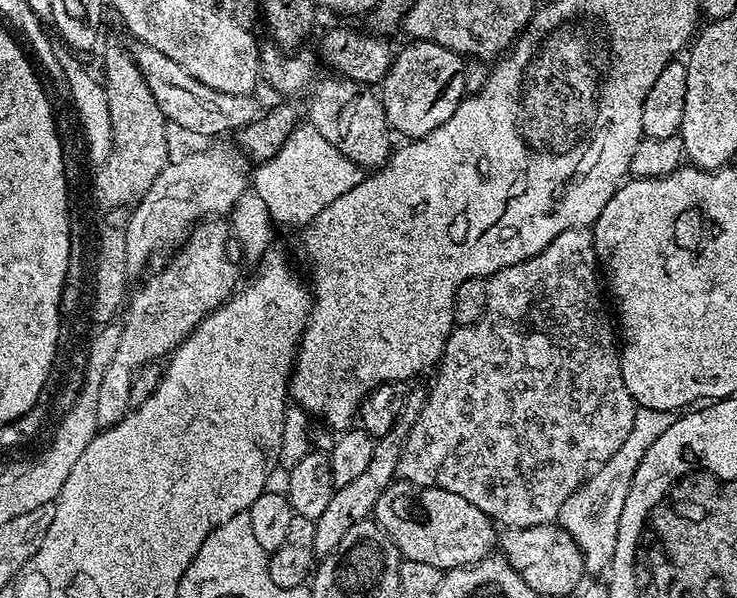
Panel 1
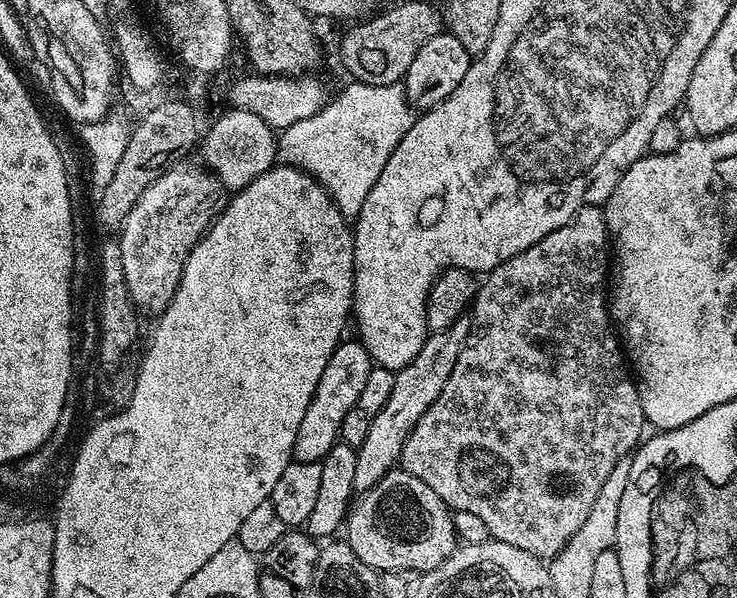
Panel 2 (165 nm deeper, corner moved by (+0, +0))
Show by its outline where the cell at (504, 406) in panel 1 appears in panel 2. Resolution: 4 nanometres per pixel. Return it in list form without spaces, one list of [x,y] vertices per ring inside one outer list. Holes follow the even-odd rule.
[[[588,204],[578,210],[570,222],[546,234],[542,242],[534,242],[530,250],[514,254],[514,258],[502,262],[487,273],[477,287],[476,298],[470,305],[472,329],[462,354],[458,354],[458,362],[454,362],[454,371],[450,373],[450,378],[446,378],[446,386],[442,386],[442,394],[438,394],[434,406],[430,406],[426,414],[418,418],[418,426],[414,426],[410,438],[406,438],[406,446],[400,455],[399,467],[414,474],[414,478],[426,482],[426,486],[430,486],[430,490],[434,490],[434,494],[438,494],[438,498],[442,498],[449,509],[474,514],[474,518],[486,522],[486,530],[491,539],[518,546],[518,550],[526,550],[526,554],[534,554],[545,562],[552,561],[564,549],[566,542],[578,534],[578,526],[586,522],[590,509],[594,506],[594,498],[598,498],[598,490],[602,490],[610,470],[614,470],[614,466],[618,466],[618,462],[641,443],[642,426],[646,422],[636,381],[630,375],[621,341],[610,319],[610,304],[606,299],[606,272],[604,276],[607,264],[609,267],[610,237],[604,210],[603,207]]]

